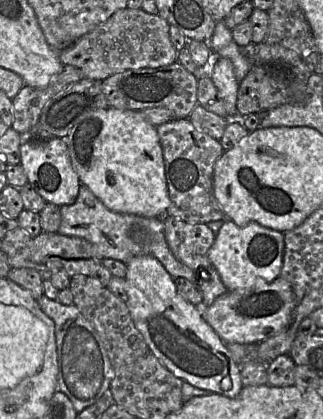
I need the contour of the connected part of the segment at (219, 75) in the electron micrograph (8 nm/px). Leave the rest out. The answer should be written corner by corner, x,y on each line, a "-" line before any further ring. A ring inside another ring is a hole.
211,53
212,73
211,80
216,86
221,99
224,101
228,123
236,122
235,115
239,83
235,78
232,62
225,57
219,57
218,53

